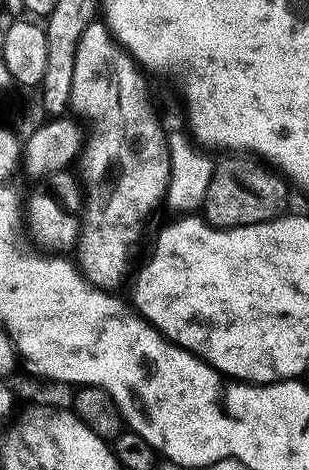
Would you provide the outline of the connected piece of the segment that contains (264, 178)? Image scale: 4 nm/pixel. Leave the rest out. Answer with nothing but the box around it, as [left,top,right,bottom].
[203,157,290,229]

